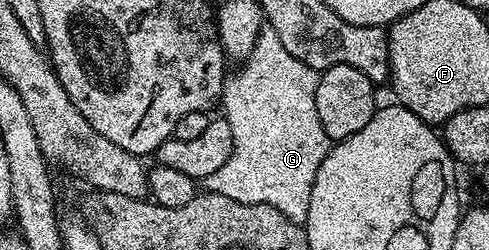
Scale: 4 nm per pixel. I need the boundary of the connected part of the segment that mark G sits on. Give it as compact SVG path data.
M267 23L262 24L255 39L253 49L244 58L241 70L226 80L219 98L223 120L231 127L233 154L215 171L203 179L204 192L227 195L239 203L270 205L275 211L283 211L287 219L296 225L304 226L307 207L311 203L311 187L319 171L319 163L329 154L331 142L323 123L319 123L319 111L315 111L315 91L317 90L318 70L307 67L283 47L279 35Z

